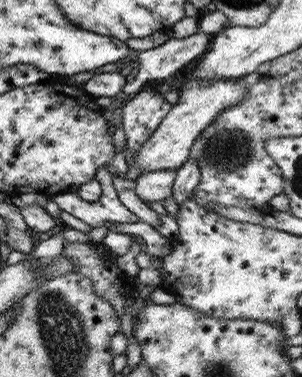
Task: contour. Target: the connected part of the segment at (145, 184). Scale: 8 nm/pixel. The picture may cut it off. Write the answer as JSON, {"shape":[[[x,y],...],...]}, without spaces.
{"shape":[[[156,170],[135,176],[136,185],[134,194],[136,198],[148,204],[148,202],[167,202],[172,194],[172,183],[176,171]]]}

